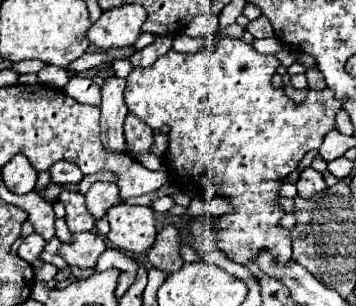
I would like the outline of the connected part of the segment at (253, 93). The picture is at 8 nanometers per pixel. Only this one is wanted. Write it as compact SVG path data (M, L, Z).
M218 36L210 46L198 50L196 54L170 50L148 68L134 68L126 78L128 110L150 128L170 126L170 148L164 162L168 168L176 170L172 174L178 174L172 176L172 184L194 184L196 176L204 176L208 178L208 184L234 204L236 210L232 214L216 218L216 242L230 260L248 268L252 268L252 260L260 250L268 250L278 262L292 258L290 232L282 232L278 228L284 210L274 204L274 198L278 198L280 180L298 168L306 152L320 148L326 132L334 130L334 116L340 110L340 100L334 100L330 88L324 88L322 92L308 92L304 104L294 104L282 88L274 88L270 82L278 66L280 60L276 56L264 56L240 38Z

